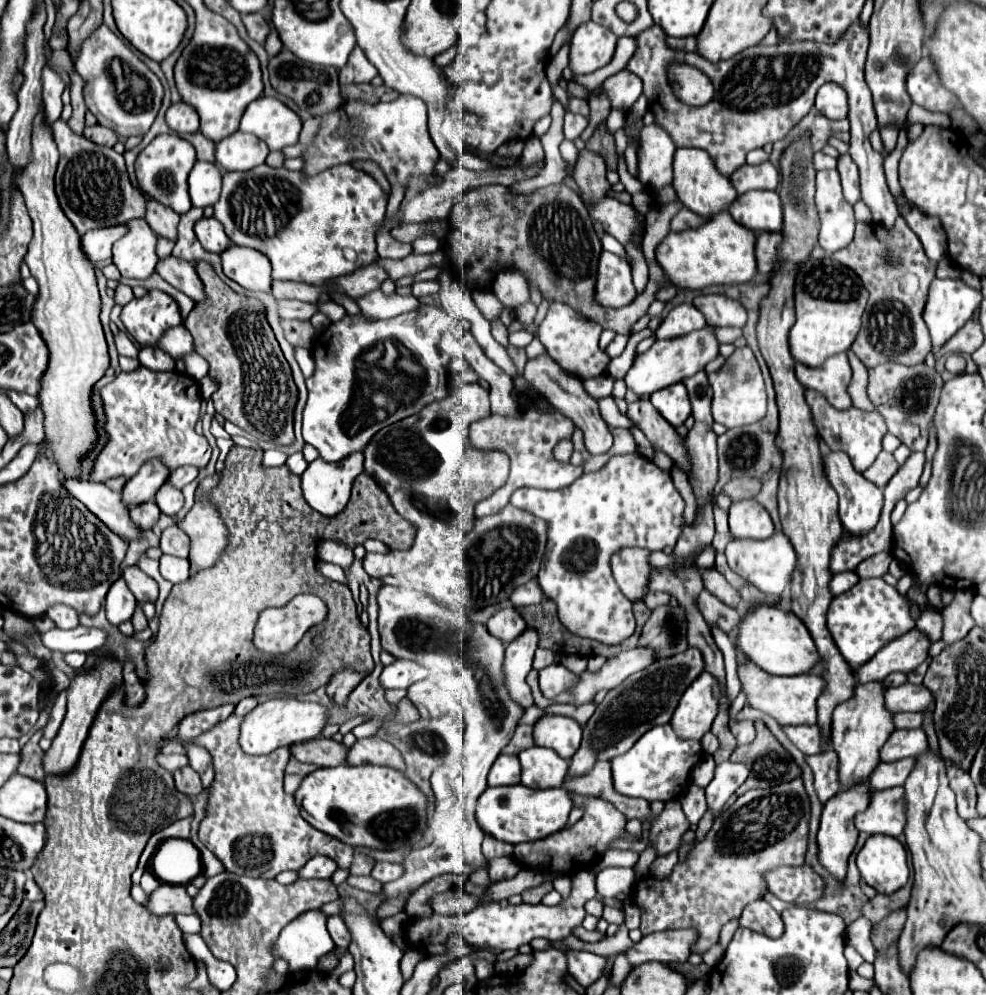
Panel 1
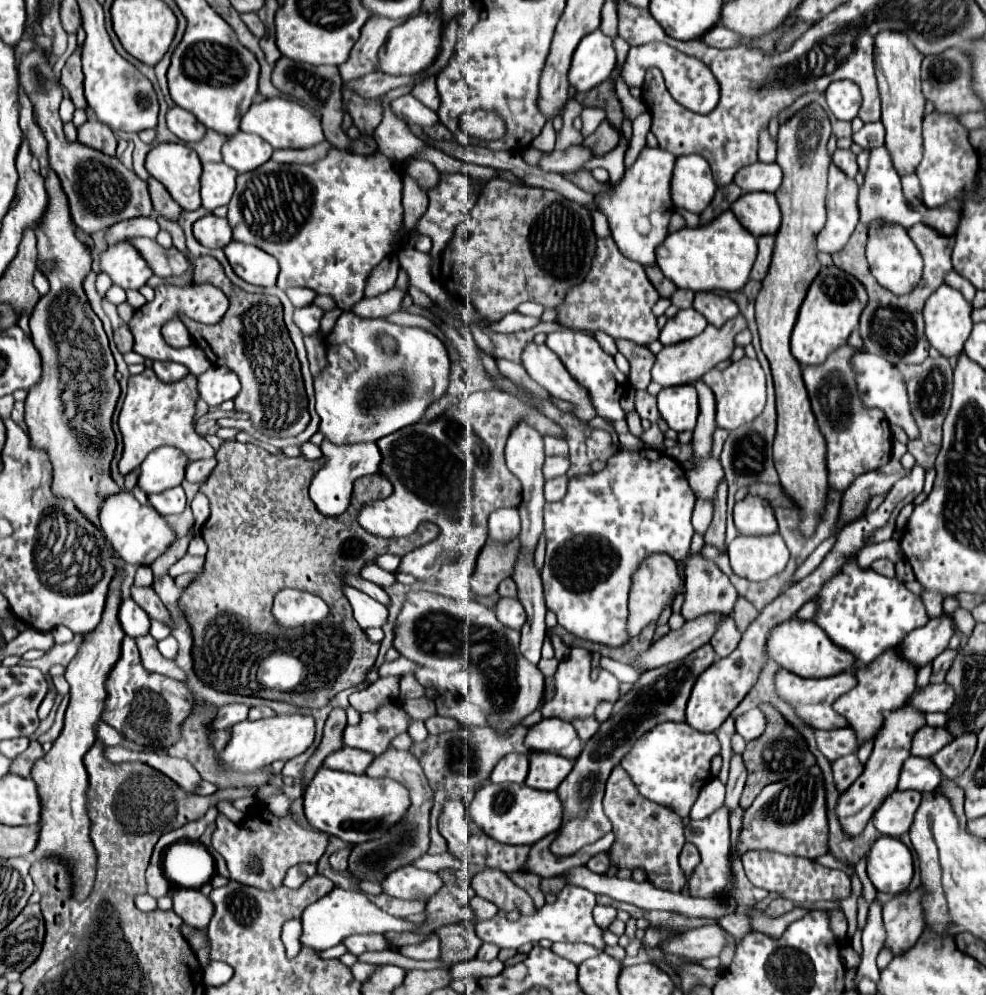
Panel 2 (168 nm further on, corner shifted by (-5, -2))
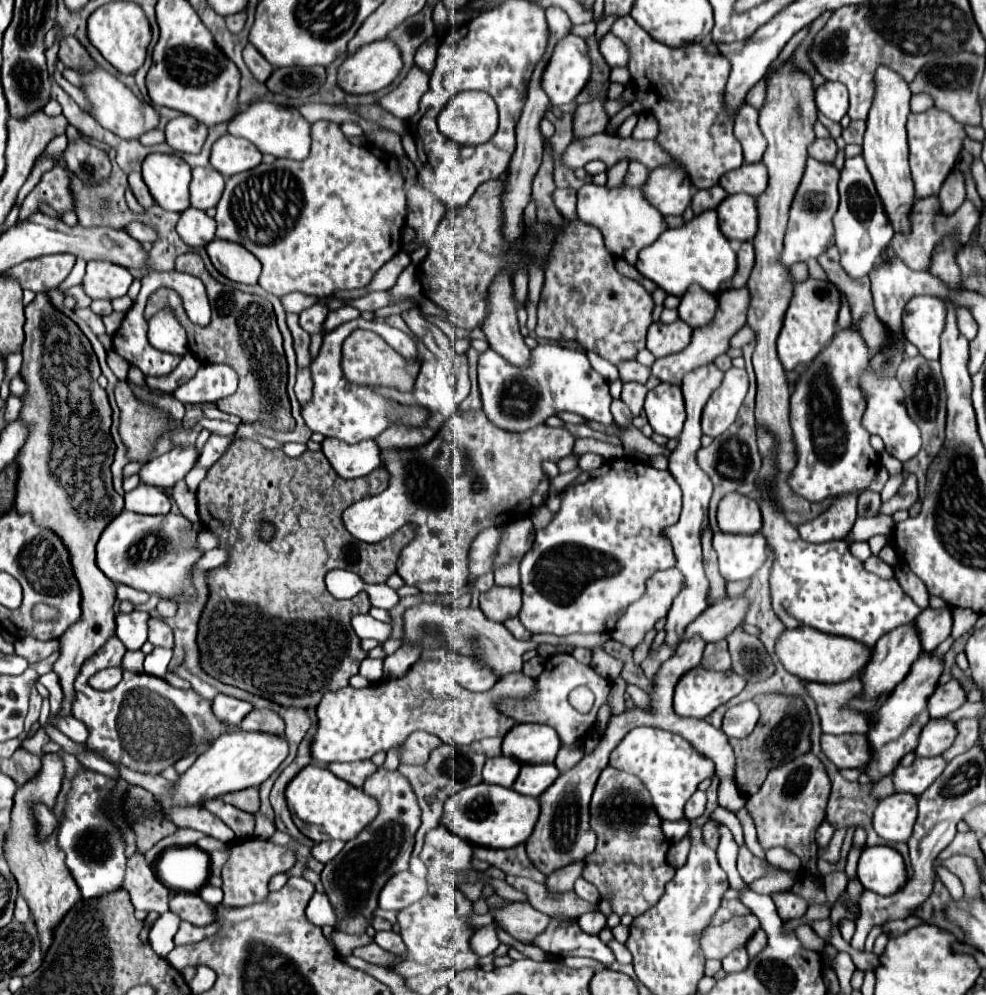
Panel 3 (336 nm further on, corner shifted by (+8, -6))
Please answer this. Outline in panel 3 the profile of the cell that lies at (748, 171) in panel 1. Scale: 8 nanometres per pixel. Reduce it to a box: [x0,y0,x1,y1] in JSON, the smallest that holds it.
[719,163,767,197]

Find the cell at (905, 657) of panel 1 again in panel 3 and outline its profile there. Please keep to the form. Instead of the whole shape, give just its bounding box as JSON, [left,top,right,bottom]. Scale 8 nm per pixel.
[915,609,951,651]

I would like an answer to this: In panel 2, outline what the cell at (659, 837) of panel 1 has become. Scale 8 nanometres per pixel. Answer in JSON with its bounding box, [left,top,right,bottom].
[604,765,686,891]

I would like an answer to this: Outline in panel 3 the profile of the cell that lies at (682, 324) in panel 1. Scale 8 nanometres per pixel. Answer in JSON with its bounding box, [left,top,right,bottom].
[647,319,691,357]

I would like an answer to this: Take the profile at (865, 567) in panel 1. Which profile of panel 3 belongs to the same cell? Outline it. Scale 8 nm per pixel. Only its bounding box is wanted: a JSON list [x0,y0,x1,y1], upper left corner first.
[863,557,893,579]

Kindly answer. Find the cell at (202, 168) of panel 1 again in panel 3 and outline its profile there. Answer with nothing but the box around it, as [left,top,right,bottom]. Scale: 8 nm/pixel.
[191,167,225,211]

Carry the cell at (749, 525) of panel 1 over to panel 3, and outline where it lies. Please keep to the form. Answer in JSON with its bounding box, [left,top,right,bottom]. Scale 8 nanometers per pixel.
[717,493,763,533]

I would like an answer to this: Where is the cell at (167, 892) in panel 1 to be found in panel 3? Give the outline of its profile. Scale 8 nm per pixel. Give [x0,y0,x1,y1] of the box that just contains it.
[169,893,215,927]

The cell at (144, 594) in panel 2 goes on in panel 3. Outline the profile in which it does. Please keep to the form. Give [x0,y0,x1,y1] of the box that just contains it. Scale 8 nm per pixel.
[147,617,173,647]

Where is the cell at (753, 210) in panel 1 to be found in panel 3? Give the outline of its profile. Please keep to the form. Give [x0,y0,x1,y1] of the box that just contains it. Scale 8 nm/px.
[719,195,757,241]

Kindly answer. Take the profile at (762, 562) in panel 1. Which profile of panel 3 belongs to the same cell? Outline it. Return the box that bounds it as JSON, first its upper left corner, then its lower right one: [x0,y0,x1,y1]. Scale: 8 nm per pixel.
[713,533,767,581]

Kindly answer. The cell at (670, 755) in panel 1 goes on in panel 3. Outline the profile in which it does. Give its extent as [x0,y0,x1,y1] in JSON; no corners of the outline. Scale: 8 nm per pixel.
[611,727,715,819]

